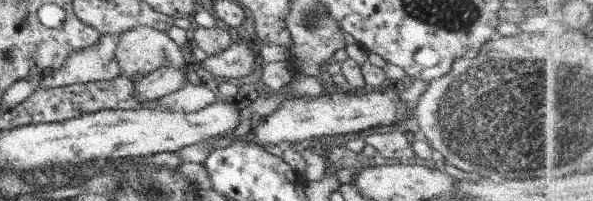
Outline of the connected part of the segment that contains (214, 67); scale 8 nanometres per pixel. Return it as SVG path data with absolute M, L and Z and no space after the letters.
M236 41L216 56L207 56L201 67L213 77L244 80L255 69L255 54L243 41Z

